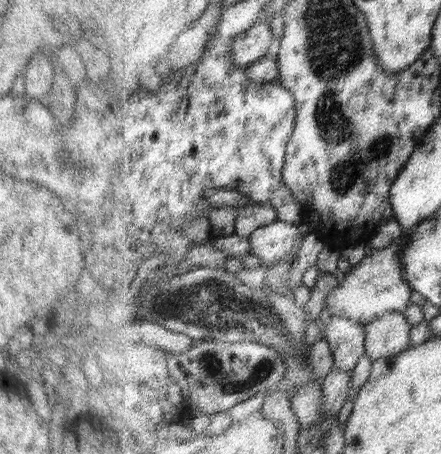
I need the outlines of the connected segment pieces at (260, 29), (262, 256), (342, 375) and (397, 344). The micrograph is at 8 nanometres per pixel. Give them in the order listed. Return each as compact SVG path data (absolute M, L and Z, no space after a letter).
M258 23L247 33L243 33L232 44L233 61L242 67L249 67L259 58L274 54L281 42L281 37L273 32L271 24Z
M279 220L275 224L257 228L249 241L251 254L259 258L262 265L269 267L295 256L295 252L301 248L301 231L299 225Z
M334 367L331 373L324 378L322 382L324 393L324 410L325 415L337 415L343 404L350 399L351 388L351 376L353 372L351 370L340 370Z
M392 312L365 324L365 354L374 360L409 349L413 322L402 312Z

